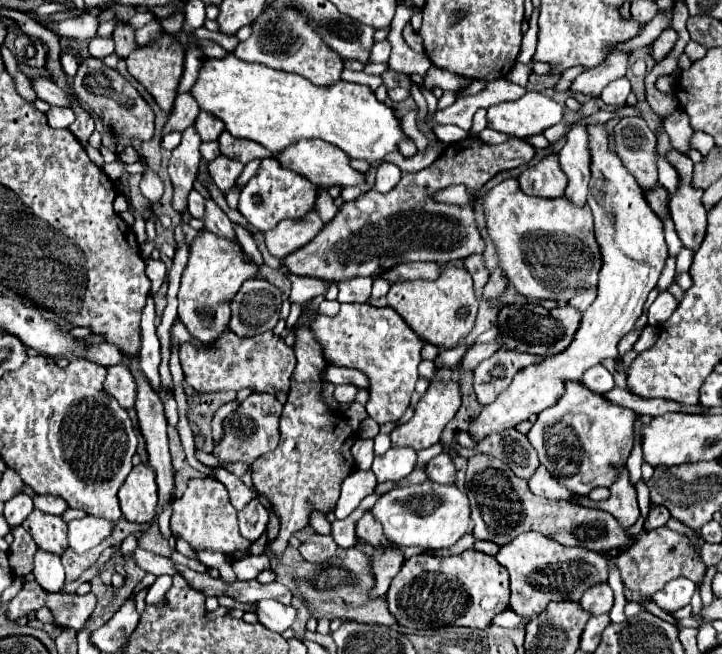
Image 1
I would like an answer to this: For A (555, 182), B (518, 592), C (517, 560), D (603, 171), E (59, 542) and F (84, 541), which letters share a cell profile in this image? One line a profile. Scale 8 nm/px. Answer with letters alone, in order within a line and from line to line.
A
B C
D
E
F

